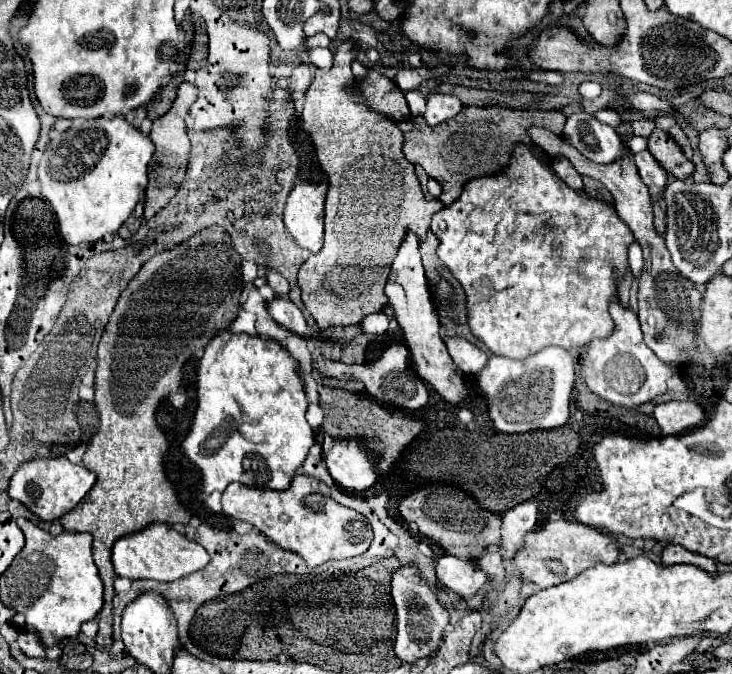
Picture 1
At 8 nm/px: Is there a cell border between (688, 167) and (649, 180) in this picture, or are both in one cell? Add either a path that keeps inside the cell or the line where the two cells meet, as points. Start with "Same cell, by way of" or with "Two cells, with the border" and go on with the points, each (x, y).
Two cells, with the border (647, 149), (648, 152), (650, 152), (650, 154), (654, 156), (655, 161), (658, 162), (658, 164), (669, 174), (670, 178)

